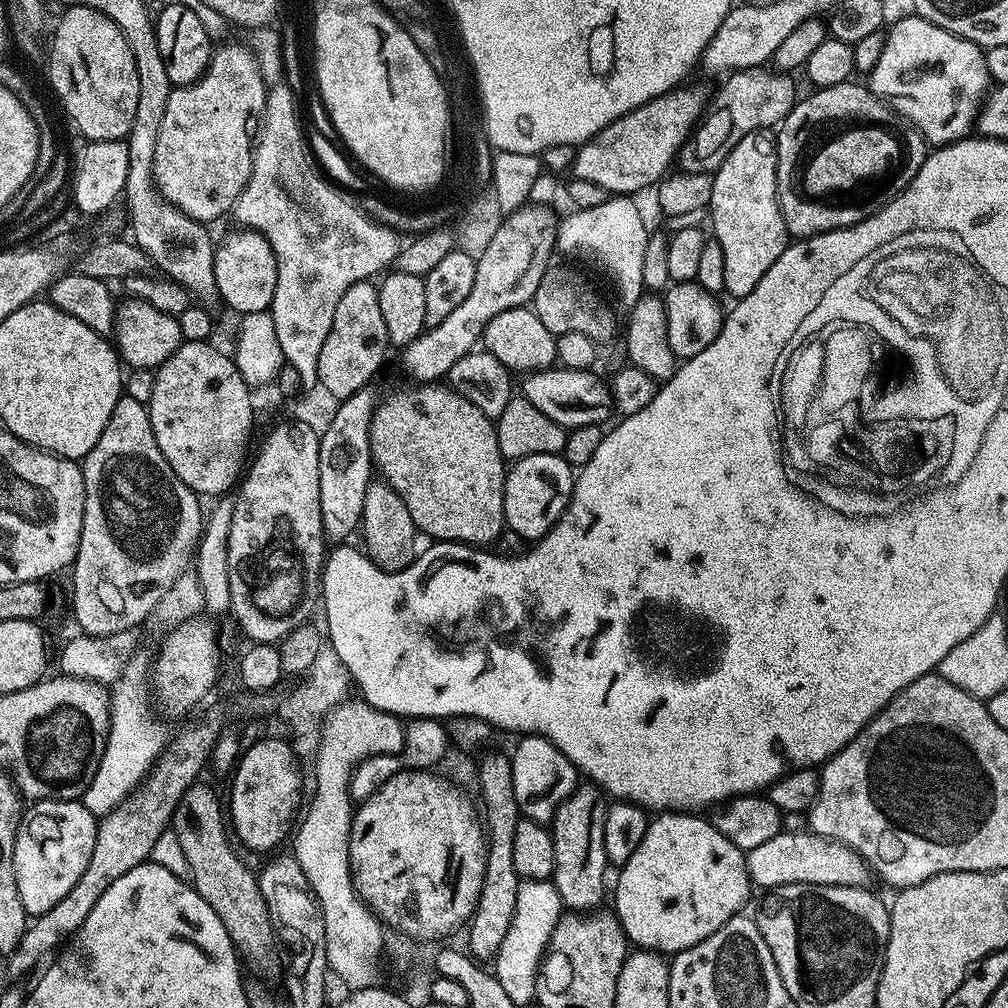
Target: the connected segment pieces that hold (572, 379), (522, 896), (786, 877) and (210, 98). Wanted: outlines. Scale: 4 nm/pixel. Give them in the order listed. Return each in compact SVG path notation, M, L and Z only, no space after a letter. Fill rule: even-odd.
M553 366L545 372L533 372L522 389L522 395L546 418L558 422L565 430L571 430L578 426L590 426L591 424L607 425L607 420L614 416L612 402L612 390L607 379L595 376L592 370L574 370Z
M521 880L518 886L518 902L516 913L510 922L510 928L506 930L506 936L502 938L502 946L494 957L494 980L502 991L508 995L512 1004L532 1004L536 994L536 975L540 972L540 962L544 959L544 953L548 950L548 942L552 937L554 926L559 922L565 911L564 901L560 899L560 892L556 889L552 880Z
M809 830L802 834L781 831L770 842L762 842L747 853L748 874L757 889L771 890L783 884L821 884L822 886L854 886L863 888L869 882L870 867L850 846Z
M232 44L229 48L217 47L212 53L212 58L208 62L208 69L199 80L195 80L192 84L173 87L170 94L170 102L166 102L166 114L162 117L162 130L158 130L158 146L154 146L154 164L152 170L152 181L156 184L160 197L178 209L182 214L186 214L191 220L201 222L209 222L208 220L216 220L219 216L224 216L233 211L236 206L236 200L242 194L242 190L246 186L246 182L252 173L252 149L254 147L253 133L248 133L248 123L259 121L264 114L264 97L266 95L266 85L260 74L260 68L256 65L255 55L247 47Z

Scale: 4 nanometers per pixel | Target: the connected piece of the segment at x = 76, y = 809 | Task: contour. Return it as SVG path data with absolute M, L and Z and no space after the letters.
M37 800L31 805L32 808L23 813L18 826L18 834L14 842L14 882L18 884L18 898L22 898L22 906L28 911L29 917L35 918L46 914L54 906L58 906L58 902L62 902L62 898L66 898L66 894L70 894L70 890L74 890L74 882L78 882L78 878L82 878L82 874L86 870L86 866L90 866L90 854L94 854L94 838L96 837L97 817L93 816L90 810L86 810L86 806L80 800Z

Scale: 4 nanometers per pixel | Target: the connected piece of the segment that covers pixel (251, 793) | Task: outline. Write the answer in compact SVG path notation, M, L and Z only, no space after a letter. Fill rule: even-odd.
M262 739L239 757L234 769L236 777L232 780L230 828L246 847L264 852L287 834L288 827L289 832L293 827L296 807L300 804L300 768L296 763L298 757L287 739Z

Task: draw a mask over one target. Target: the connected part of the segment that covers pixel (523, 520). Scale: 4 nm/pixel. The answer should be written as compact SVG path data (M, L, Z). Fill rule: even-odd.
M530 454L526 458L515 461L507 469L504 477L504 522L506 527L514 530L514 534L522 534L525 542L541 540L555 526L561 514L566 510L568 500L572 497L574 469L565 462L560 454Z

